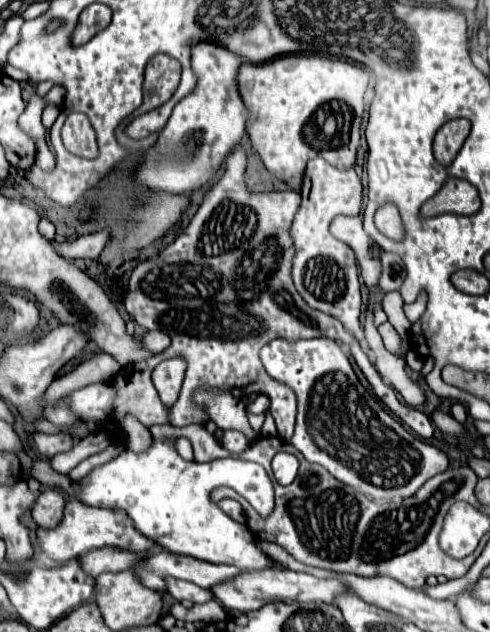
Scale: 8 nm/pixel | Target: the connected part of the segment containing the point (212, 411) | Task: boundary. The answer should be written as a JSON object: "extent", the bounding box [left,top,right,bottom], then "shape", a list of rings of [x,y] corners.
{"extent":[195,388,259,444],"shape":[[[203,388],[195,394],[195,402],[205,404],[207,414],[211,416],[211,420],[223,428],[223,430],[239,430],[245,434],[245,438],[253,444],[255,440],[259,440],[259,432],[255,432],[249,422],[247,422],[247,414],[245,414],[245,404],[237,398],[233,398],[229,392],[219,392],[213,388]]]}

